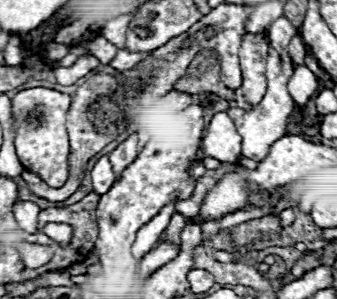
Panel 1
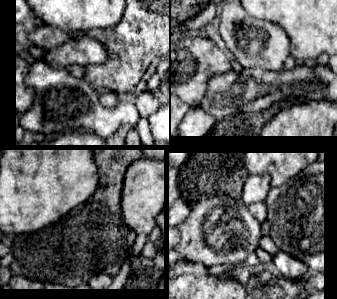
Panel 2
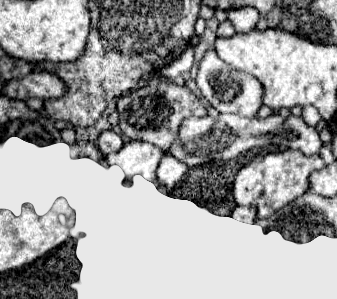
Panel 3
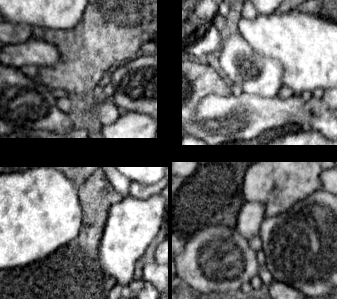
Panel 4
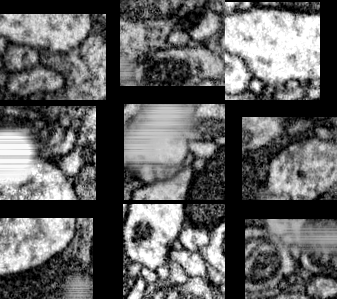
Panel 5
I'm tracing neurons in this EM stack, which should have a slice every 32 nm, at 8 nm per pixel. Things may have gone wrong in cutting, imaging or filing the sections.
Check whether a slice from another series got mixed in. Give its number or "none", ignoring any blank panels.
1

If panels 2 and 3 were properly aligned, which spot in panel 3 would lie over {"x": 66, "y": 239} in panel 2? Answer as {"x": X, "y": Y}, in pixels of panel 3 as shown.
{"x": 44, "y": 279}

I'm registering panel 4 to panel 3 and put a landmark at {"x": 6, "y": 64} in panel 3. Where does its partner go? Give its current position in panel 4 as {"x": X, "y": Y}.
{"x": 4, "y": 31}

